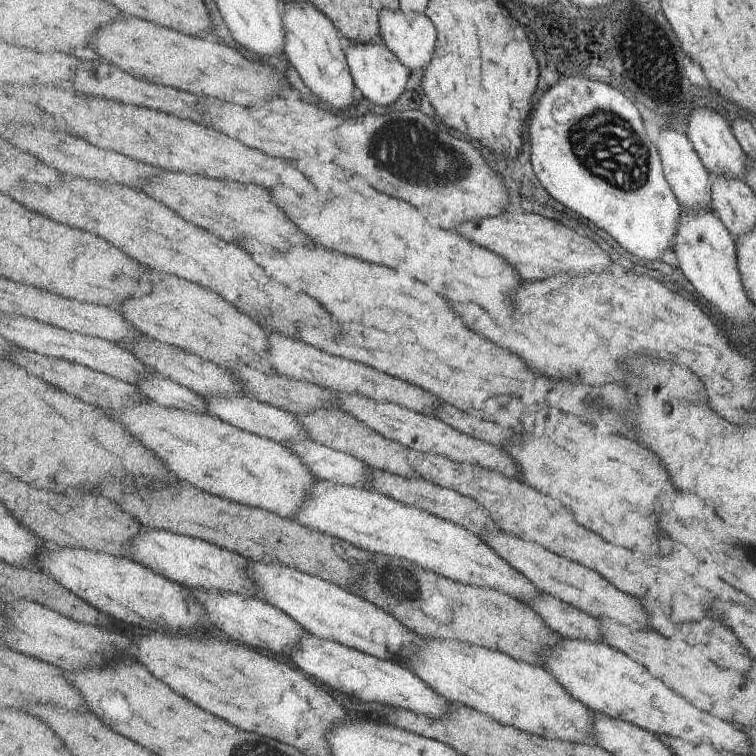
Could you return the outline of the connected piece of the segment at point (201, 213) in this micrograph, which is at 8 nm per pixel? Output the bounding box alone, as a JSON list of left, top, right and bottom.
[139,172,313,250]

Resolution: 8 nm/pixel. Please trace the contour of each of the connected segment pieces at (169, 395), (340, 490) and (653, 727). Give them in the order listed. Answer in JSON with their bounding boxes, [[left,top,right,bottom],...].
[[138,378,211,415],[293,480,542,603],[544,638,749,754]]

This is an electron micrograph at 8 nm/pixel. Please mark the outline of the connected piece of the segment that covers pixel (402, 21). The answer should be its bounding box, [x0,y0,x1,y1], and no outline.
[380,10,438,70]

